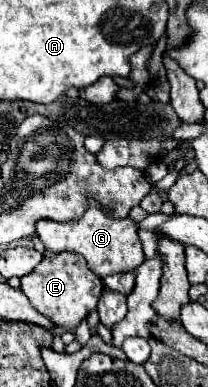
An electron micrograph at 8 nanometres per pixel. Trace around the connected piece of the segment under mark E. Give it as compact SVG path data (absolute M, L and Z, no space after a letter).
M59 252L53 256L45 256L35 266L35 270L21 276L21 290L25 292L29 302L33 302L33 306L41 314L51 318L57 326L75 328L89 314L89 310L97 308L99 296L103 292L103 280L87 268L87 262L85 258L81 258L81 254Z

